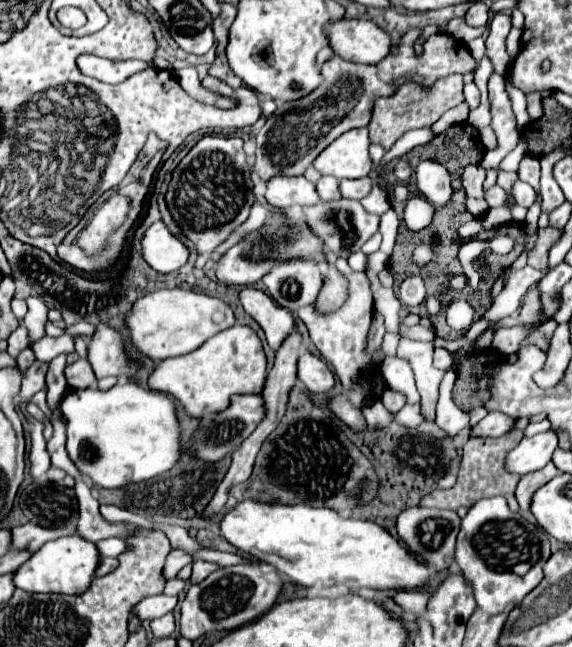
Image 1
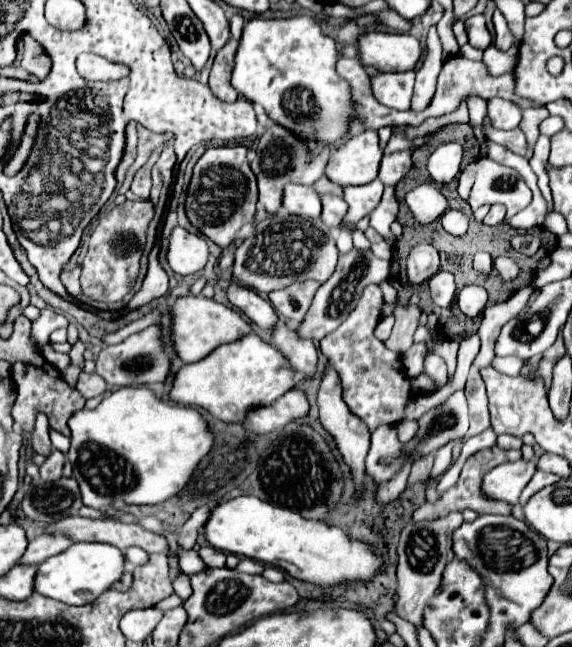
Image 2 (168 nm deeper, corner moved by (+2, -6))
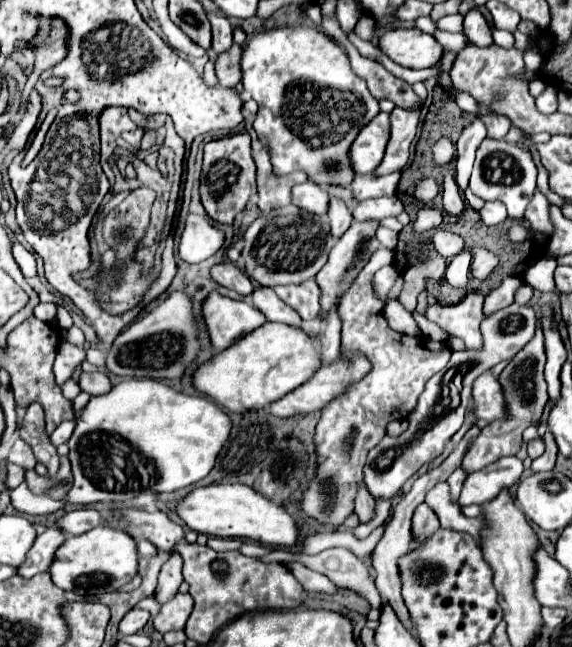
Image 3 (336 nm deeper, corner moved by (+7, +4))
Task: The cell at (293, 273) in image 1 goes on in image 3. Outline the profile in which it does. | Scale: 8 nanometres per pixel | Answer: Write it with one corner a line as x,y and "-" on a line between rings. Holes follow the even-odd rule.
314,279
304,281
300,285
274,287
274,291
284,303
294,307
304,321
316,319
322,311
322,307
320,307
320,289
318,289
318,283

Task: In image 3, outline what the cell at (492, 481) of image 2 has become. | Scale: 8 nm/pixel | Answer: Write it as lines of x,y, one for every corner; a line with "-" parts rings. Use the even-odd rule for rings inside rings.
500,457
496,463
468,475
460,491
458,503
462,507
472,503
474,505
488,503
504,487
512,487
514,483
518,483
522,473
524,473
524,465
518,457

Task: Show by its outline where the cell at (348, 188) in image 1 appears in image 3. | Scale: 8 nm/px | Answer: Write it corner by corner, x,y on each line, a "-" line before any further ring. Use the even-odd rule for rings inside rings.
400,173
384,175
384,177
372,177
372,175
356,175
354,183
350,185
354,191
356,201
364,201
370,197
384,197
394,195
398,189

